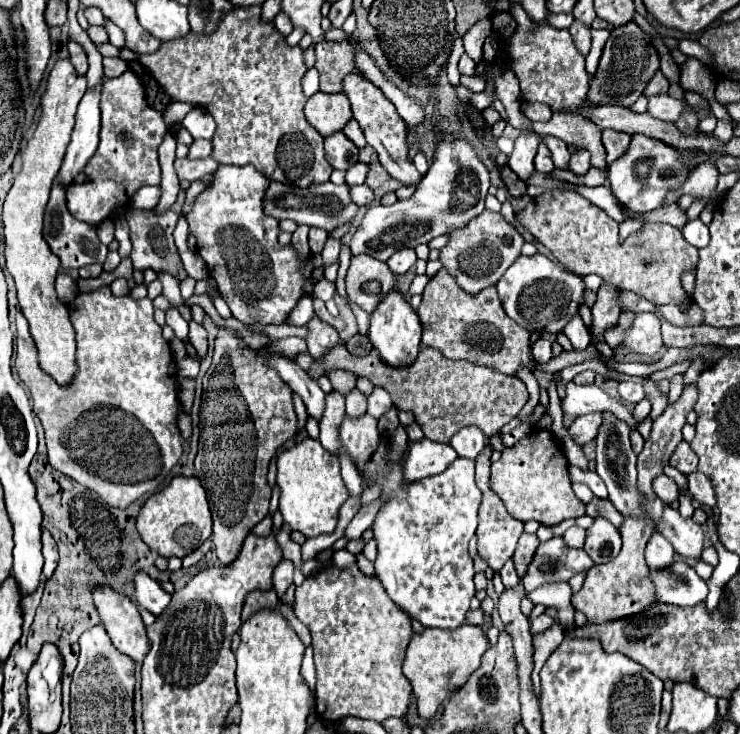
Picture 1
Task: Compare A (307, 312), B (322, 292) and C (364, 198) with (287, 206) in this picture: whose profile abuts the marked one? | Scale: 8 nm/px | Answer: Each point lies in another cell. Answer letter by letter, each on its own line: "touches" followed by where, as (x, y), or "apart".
A: apart
B: apart
C: touches (352, 198)

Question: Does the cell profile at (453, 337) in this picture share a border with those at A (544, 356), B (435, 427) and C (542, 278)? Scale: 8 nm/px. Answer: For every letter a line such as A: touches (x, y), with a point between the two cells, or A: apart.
A: touches (532, 355)
B: touches (468, 361)
C: touches (506, 312)

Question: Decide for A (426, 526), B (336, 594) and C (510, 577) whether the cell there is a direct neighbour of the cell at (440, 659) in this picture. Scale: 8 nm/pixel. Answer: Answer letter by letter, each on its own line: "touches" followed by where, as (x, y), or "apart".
A: touches (443, 629)
B: touches (402, 664)
C: apart

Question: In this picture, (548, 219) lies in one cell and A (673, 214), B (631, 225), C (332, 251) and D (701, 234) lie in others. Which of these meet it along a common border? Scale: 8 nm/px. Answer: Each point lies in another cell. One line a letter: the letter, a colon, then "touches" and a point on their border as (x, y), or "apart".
A: touches (665, 223)
B: touches (630, 234)
C: apart
D: touches (687, 241)

